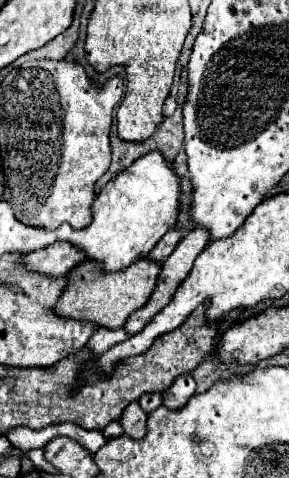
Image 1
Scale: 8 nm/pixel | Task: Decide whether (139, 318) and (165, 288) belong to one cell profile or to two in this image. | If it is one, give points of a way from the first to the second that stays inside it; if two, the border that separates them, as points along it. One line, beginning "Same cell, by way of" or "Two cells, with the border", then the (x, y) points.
Same cell, by way of (141, 315)

